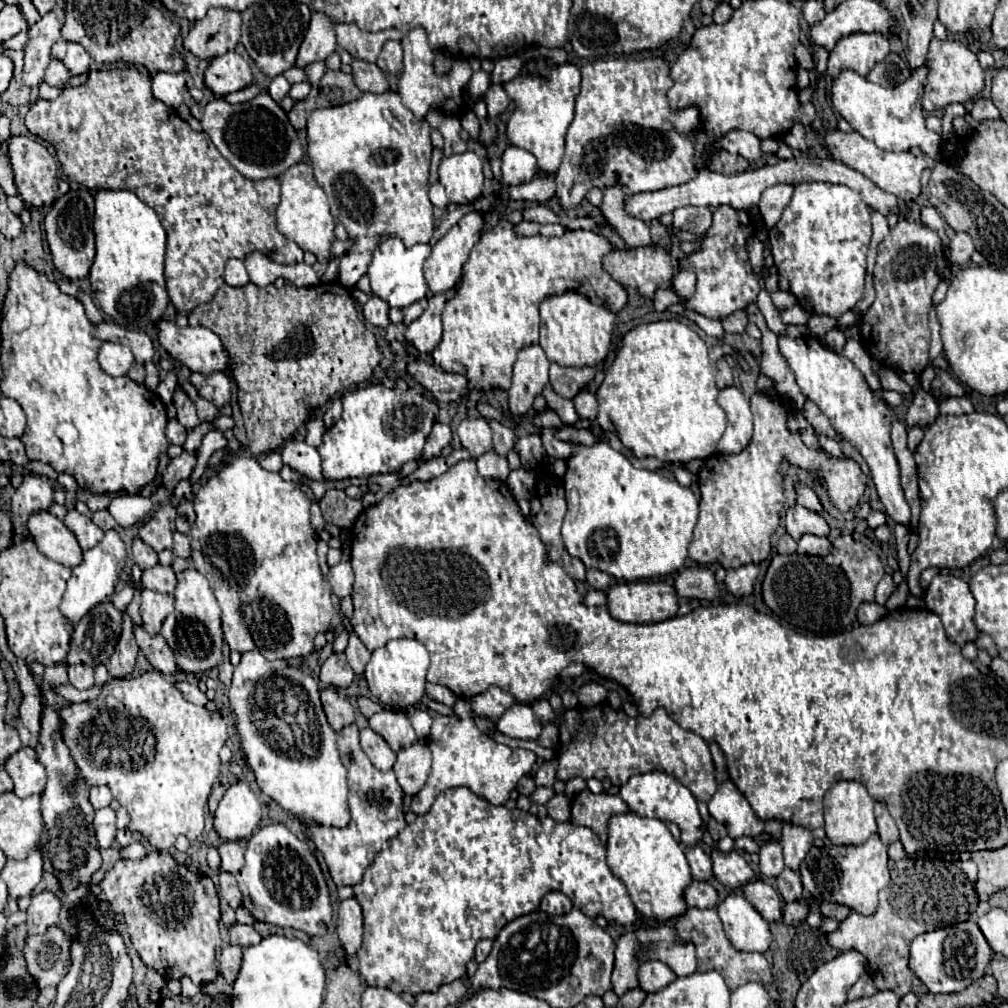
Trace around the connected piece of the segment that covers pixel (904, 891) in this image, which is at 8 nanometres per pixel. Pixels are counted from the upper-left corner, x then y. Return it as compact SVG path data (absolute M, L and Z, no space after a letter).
M904 858L904 860L896 860L896 862L890 860L888 868L890 868L890 874L892 874L892 880L880 892L878 910L874 914L870 914L870 916L862 916L858 912L852 912L846 920L840 922L840 928L836 932L828 934L828 944L832 948L840 950L840 952L858 950L860 954L864 954L868 958L870 976L872 976L874 984L876 984L876 988L878 990L892 990L892 992L896 992L896 996L904 996L908 992L920 992L920 988L922 988L920 978L908 966L910 942L916 936L924 934L924 932L968 920L970 904L968 904L966 892L972 892L974 902L976 902L976 892L974 892L976 864L972 860L968 860L968 862L962 862L962 860L948 862L948 860L942 860L942 858Z

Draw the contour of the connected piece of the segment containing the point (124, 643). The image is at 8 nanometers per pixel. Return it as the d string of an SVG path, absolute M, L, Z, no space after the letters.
M124 612L124 622L122 622L122 634L120 640L116 644L114 654L110 656L110 664L108 664L108 672L112 678L124 678L132 672L134 662L136 662L136 654L138 654L138 644L134 640L134 622L128 616L128 612Z

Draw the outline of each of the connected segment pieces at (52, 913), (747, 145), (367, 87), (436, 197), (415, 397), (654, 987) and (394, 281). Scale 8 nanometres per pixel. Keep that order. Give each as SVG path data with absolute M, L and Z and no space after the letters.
M40 892L32 896L32 902L28 906L28 932L30 934L44 934L50 926L56 926L58 916L60 916L62 902L54 892Z
M732 130L726 138L722 138L716 148L732 152L732 154L740 154L742 158L750 160L750 162L758 162L762 156L760 144L758 144L758 136L754 136L752 132L742 132L742 130Z
M354 60L352 62L352 76L354 76L354 84L362 90L362 92L386 92L388 90L388 80L384 76L384 72L366 60Z
M434 182L434 184L430 186L430 202L432 202L434 206L438 206L438 208L444 210L444 202L448 202L448 198L446 198L444 186L442 186L440 182Z
M382 384L344 394L342 406L342 418L326 430L318 446L324 478L330 480L368 478L400 470L402 464L420 456L438 414L438 404L424 394L416 390L402 392Z
M646 960L638 968L638 982L640 982L638 986L644 988L646 994L658 992L660 988L668 986L674 978L676 978L676 974L660 960Z
M386 238L378 244L378 248L372 254L372 262L368 266L368 278L372 284L372 294L386 300L390 306L410 306L426 296L428 286L424 280L422 264L430 256L430 244L414 244L412 248L406 248L400 238Z

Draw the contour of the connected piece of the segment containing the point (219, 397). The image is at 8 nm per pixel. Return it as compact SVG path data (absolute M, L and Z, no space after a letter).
M194 372L190 380L198 388L200 396L210 400L218 408L230 404L232 380L226 374L222 374L222 372L216 372L216 374L198 374L198 372Z

